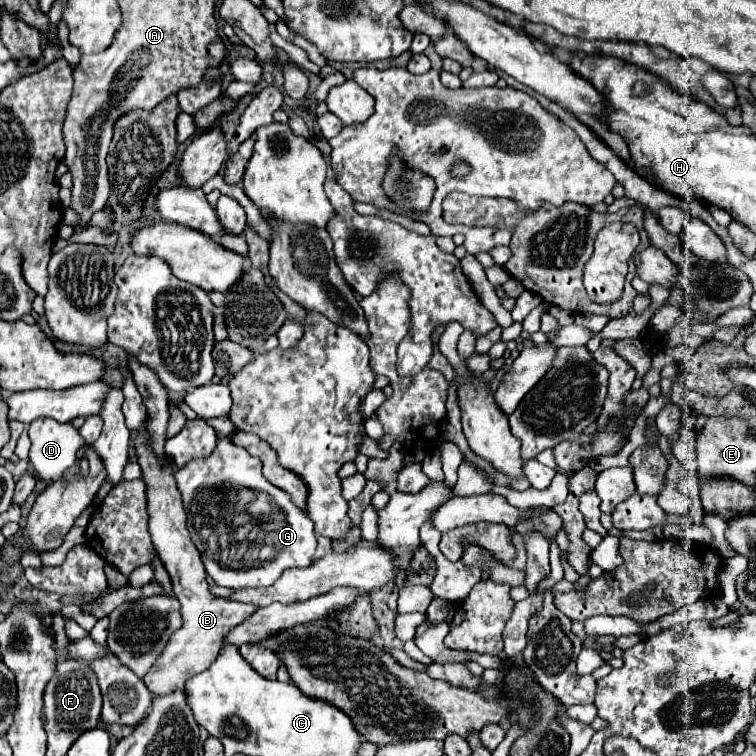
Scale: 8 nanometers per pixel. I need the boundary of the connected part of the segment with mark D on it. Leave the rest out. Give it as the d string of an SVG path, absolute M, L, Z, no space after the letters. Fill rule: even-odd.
M37 419L29 425L29 439L31 439L31 451L29 451L29 461L35 471L35 475L45 481L47 485L59 481L65 471L71 467L79 467L79 473L87 477L87 459L79 457L79 451L85 447L85 439L79 435L79 431L71 423L57 423L53 419Z

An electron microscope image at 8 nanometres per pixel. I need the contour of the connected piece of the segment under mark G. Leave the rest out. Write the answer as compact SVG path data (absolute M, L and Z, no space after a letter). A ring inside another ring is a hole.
M229 435L219 437L215 451L209 457L201 457L201 459L193 459L189 463L185 463L183 467L175 469L173 473L177 487L183 495L183 507L187 513L187 529L191 533L191 539L195 543L195 547L201 553L201 559L205 563L207 573L213 577L213 581L217 585L225 585L225 587L233 587L233 589L249 589L249 587L269 587L273 585L273 581L277 581L277 577L291 567L309 567L313 563L315 551L317 551L317 537L313 531L313 521L307 517L305 511L297 509L289 495L277 487L273 487L261 473L261 461L253 455L247 453L245 447L235 445ZM241 489L251 489L251 491L261 491L267 493L269 497L273 497L273 503L267 503L267 515L273 519L263 519L263 529L265 533L247 533L249 529L253 529L251 523L233 523L233 513L239 513L239 505L243 505L243 501L239 501L241 497Z

